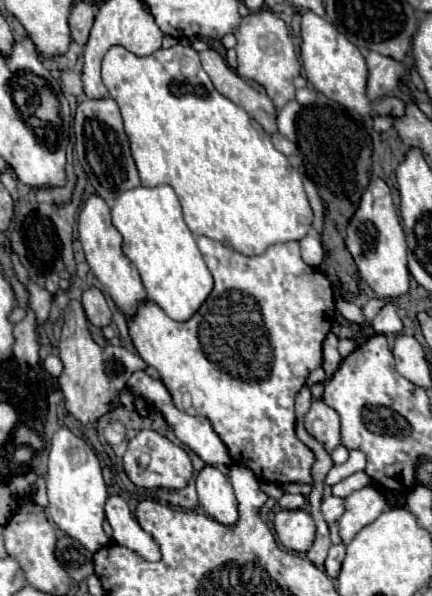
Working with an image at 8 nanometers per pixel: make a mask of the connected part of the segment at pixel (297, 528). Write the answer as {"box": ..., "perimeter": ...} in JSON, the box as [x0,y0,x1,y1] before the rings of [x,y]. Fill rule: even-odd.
{"box":[274,509,314,553],"perimeter":[[[280,509],[274,517],[274,529],[280,543],[296,553],[306,553],[314,541],[314,519],[302,509]]]}

